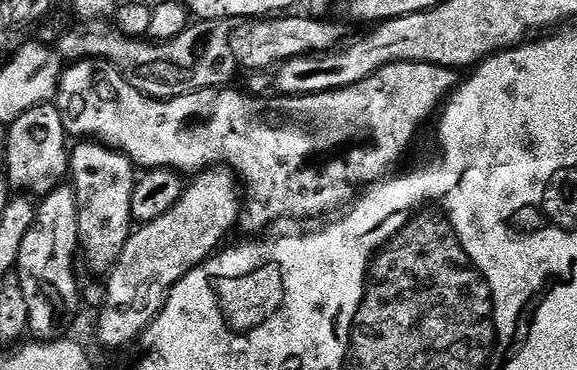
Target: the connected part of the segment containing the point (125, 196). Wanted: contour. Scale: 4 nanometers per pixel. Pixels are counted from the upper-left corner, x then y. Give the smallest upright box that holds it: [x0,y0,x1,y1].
[69,139,135,275]

